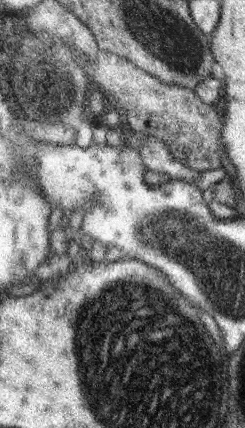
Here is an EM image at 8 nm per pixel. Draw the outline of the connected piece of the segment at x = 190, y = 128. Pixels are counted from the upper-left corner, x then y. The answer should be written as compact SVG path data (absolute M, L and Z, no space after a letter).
M99 48L96 57L92 57L88 63L84 59L80 59L80 64L95 88L109 92L117 100L117 107L127 111L129 115L126 122L131 126L131 131L148 134L148 136L164 141L169 152L177 160L184 162L188 168L196 171L212 170L225 166L222 156L226 158L227 150L222 140L220 106L205 104L192 90L165 84L147 72L136 68L133 62L108 50Z

